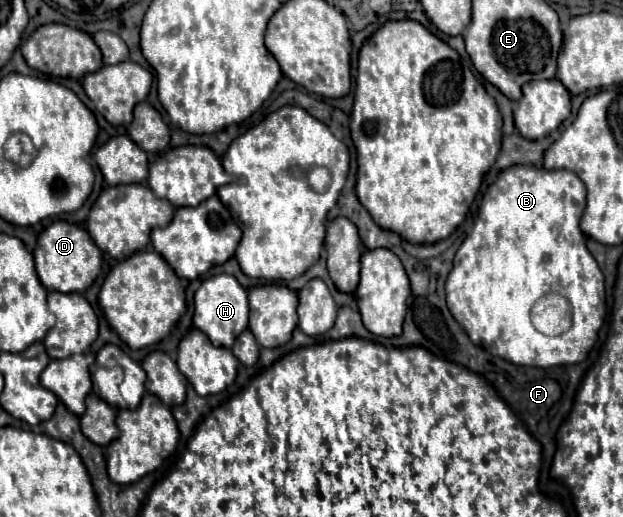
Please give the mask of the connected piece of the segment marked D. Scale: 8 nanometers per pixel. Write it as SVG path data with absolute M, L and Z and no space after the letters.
M54 221L38 237L38 247L34 249L34 261L38 279L50 291L86 291L100 273L102 253L92 243L86 229L66 221Z

